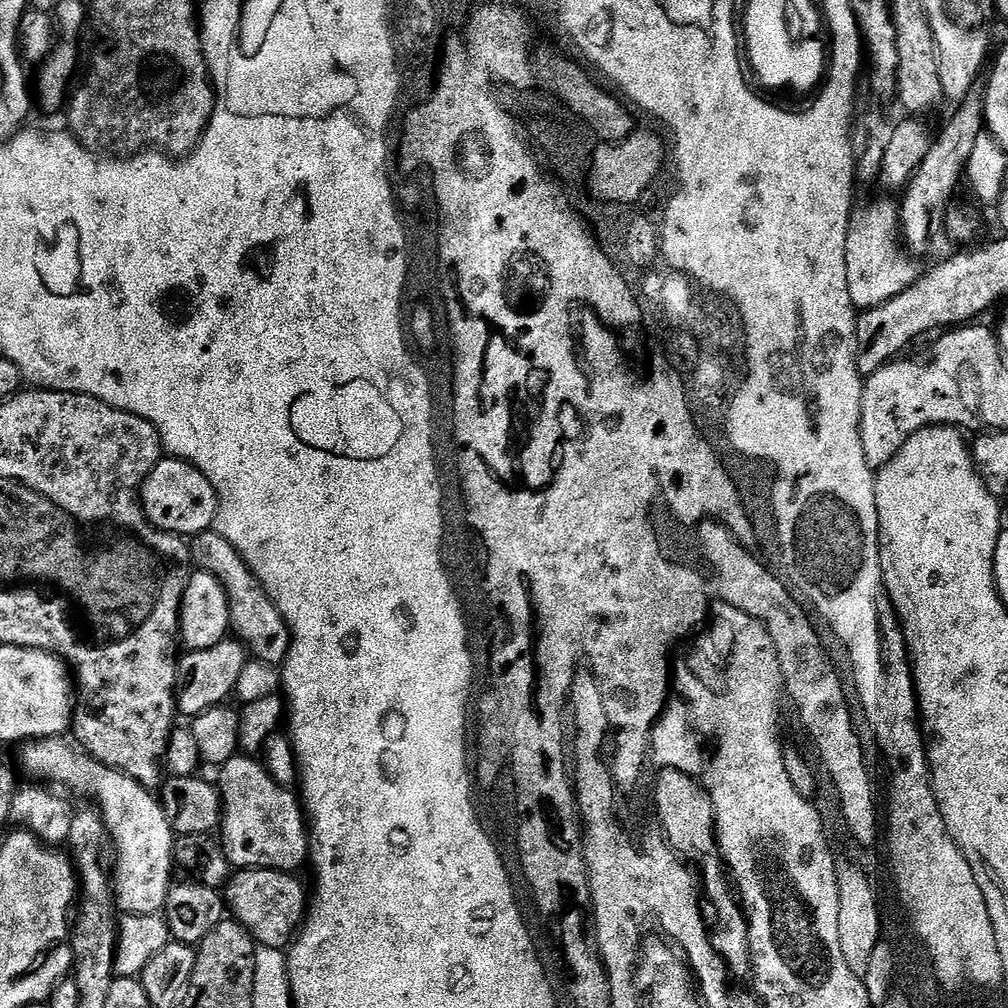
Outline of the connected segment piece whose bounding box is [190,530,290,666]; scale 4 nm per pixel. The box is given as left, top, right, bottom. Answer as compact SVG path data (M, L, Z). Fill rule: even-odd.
M215 530L199 532L191 537L190 547L193 565L199 571L214 574L214 578L218 578L218 582L222 582L226 590L230 602L231 631L235 639L239 640L255 659L267 664L283 665L290 639L288 623L282 618L276 603L268 597L268 591L246 566L238 550L234 550L234 546L230 546L230 542L226 542L226 538L222 538L222 534L218 534Z

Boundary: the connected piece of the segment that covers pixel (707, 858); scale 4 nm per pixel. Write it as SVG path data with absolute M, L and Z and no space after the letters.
M661 768L655 779L656 798L652 806L654 819L656 818L661 828L659 828L661 835L681 859L692 863L697 867L698 872L700 868L702 874L700 880L703 885L713 884L725 875L723 872L726 872L726 866L716 843L715 812L711 797L704 787L681 769Z

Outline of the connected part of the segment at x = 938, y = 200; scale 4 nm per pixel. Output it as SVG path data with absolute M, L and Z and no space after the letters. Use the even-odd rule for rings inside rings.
M969 91L964 100L955 105L956 113L944 124L941 132L935 133L930 154L918 166L918 170L912 175L912 181L903 189L904 201L899 201L900 213L899 235L902 244L909 253L924 252L928 243L932 240L932 227L943 225L946 211L952 201L952 191L960 184L960 178L965 175L970 154L973 153L974 144L985 131L984 122L984 97L979 91Z

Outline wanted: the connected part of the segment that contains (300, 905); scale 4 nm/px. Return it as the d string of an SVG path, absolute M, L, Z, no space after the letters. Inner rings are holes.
M245 868L237 871L235 875L229 879L226 885L226 908L234 919L243 926L243 928L250 933L252 939L256 941L257 945L262 947L274 947L280 949L287 949L292 941L296 939L307 915L310 907L310 892L309 889L304 889L304 884L299 880L299 875L291 872L279 872L278 870L270 870L269 868Z

